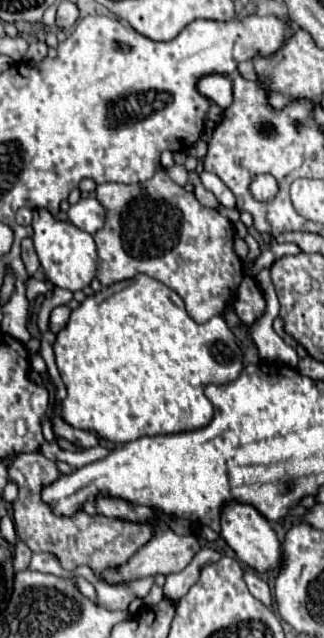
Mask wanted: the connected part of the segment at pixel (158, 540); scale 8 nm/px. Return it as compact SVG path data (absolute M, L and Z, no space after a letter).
M160 531L156 533L126 565L122 565L120 569L116 571L104 571L102 573L102 581L110 583L110 585L118 585L122 581L134 581L134 579L140 579L140 577L148 577L148 575L158 575L158 573L164 573L164 575L170 575L170 573L178 573L182 571L190 559L194 559L194 555L200 551L200 543L198 543L198 537L196 535L176 535L174 531Z

